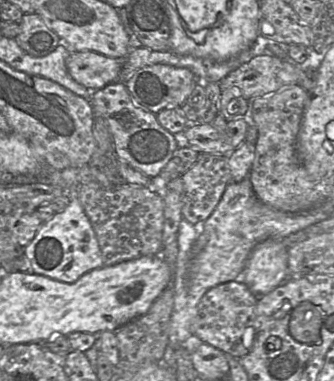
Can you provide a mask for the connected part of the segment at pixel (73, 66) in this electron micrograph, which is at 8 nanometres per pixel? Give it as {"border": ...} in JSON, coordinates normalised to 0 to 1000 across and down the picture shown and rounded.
{"border":[[[216,134],[198,173],[231,218],[278,241],[353,210],[371,155],[281,134]]]}

